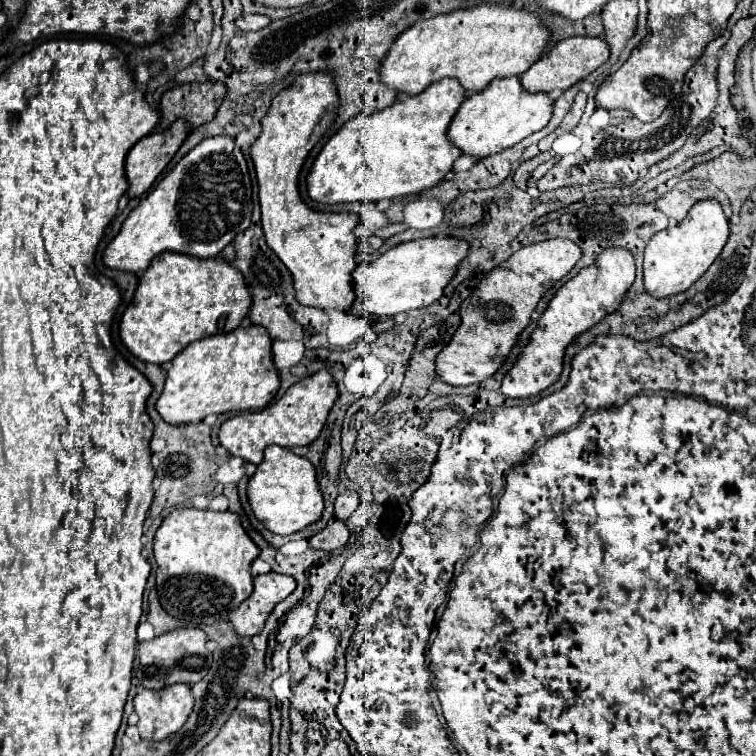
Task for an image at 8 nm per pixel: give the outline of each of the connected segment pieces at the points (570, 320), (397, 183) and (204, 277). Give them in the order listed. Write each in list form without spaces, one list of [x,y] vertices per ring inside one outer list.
[[[624,248],[604,250],[592,266],[580,270],[578,276],[574,276],[568,284],[564,284],[556,292],[546,312],[540,316],[536,330],[532,332],[532,340],[522,348],[518,362],[504,376],[500,392],[506,398],[530,398],[550,388],[562,374],[566,348],[576,340],[576,336],[592,328],[592,324],[598,324],[604,316],[620,308],[628,288],[634,282],[634,276],[636,276],[634,256]]]
[[[444,78],[430,84],[424,92],[394,102],[370,116],[348,120],[316,156],[308,174],[308,194],[320,204],[340,202],[378,202],[418,194],[440,184],[454,162],[462,156],[448,140],[448,126],[466,98],[458,80]]]
[[[162,252],[140,276],[136,296],[120,322],[120,338],[136,358],[152,364],[164,364],[196,340],[236,330],[246,318],[250,306],[252,296],[244,284],[244,276],[240,276],[240,270],[228,264],[224,258],[196,258],[178,252]]]

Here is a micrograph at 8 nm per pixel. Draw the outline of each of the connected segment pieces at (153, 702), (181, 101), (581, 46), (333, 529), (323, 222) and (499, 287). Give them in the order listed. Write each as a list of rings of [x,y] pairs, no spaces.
[[[172,684],[156,692],[142,690],[134,698],[134,710],[140,716],[140,736],[144,740],[164,740],[188,720],[192,712],[192,692],[184,684]]]
[[[214,80],[170,88],[168,92],[164,92],[160,100],[162,126],[168,126],[178,118],[184,118],[190,124],[190,128],[206,124],[214,118],[218,106],[224,100],[224,94],[226,86]]]
[[[572,36],[566,40],[556,42],[548,54],[544,54],[536,64],[530,66],[520,76],[522,86],[528,92],[552,92],[552,90],[568,90],[576,82],[584,80],[590,72],[594,72],[598,66],[602,66],[610,58],[610,48],[604,38],[594,38],[594,36]]]
[[[330,520],[330,524],[312,536],[310,542],[310,548],[314,550],[324,550],[324,552],[334,552],[334,550],[340,550],[348,544],[348,538],[350,538],[350,532],[348,528],[340,522],[340,520]]]
[[[324,70],[298,76],[288,88],[274,96],[266,118],[262,118],[262,132],[250,148],[250,156],[260,184],[264,236],[268,246],[292,274],[296,302],[348,314],[356,300],[350,272],[358,266],[360,240],[354,228],[360,224],[360,216],[356,212],[338,214],[312,210],[298,192],[302,166],[310,150],[336,120],[334,108],[340,108],[340,98],[332,72]]]
[[[552,238],[520,248],[506,262],[486,274],[474,288],[472,296],[462,302],[462,324],[452,336],[450,344],[436,358],[436,374],[440,380],[452,386],[470,386],[492,378],[508,360],[540,298],[550,290],[552,284],[562,280],[576,266],[580,256],[582,252],[572,240]]]

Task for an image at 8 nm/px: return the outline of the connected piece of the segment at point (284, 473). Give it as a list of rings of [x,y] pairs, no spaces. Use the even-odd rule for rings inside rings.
[[[270,446],[264,452],[262,464],[258,464],[256,474],[250,478],[248,500],[250,500],[250,506],[254,510],[254,516],[274,534],[294,534],[294,532],[300,532],[300,530],[308,528],[310,524],[318,522],[322,512],[324,512],[324,494],[320,492],[320,484],[316,480],[316,470],[314,470],[312,462],[308,458],[304,458],[304,456],[294,454],[292,450],[282,448],[282,446]]]

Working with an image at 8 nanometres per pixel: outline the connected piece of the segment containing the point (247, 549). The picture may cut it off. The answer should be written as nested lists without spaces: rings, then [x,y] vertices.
[[[176,508],[172,510],[154,536],[154,558],[158,564],[158,596],[160,604],[168,614],[178,620],[186,620],[194,626],[214,624],[224,620],[226,614],[236,610],[252,594],[250,566],[258,558],[260,548],[252,542],[240,524],[240,516],[226,510],[198,510],[198,508]]]

